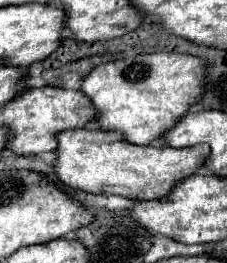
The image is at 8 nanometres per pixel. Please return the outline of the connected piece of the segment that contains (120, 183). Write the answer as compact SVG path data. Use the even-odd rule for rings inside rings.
M92 126L82 130L64 130L56 134L58 148L54 160L54 176L58 182L72 190L90 194L118 194L130 200L156 200L170 192L170 188L200 170L204 156L210 148L206 144L194 148L168 148L168 146L134 146L126 144L120 132L106 132Z

